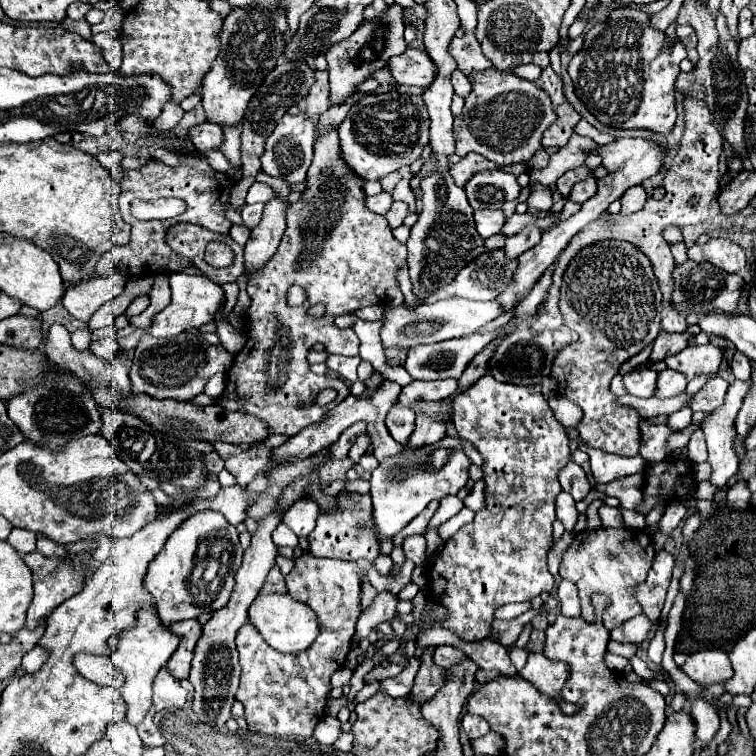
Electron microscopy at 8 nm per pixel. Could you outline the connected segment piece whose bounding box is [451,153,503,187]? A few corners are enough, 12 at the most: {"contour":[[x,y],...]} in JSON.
{"contour":[[469,153],[451,165],[451,177],[457,187],[481,171],[503,169],[503,165]]}

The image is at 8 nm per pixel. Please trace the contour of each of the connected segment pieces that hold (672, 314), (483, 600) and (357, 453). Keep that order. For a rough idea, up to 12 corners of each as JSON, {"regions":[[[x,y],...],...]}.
{"regions":[[[665,303],[661,319],[663,331],[683,333],[687,329],[685,315],[671,303]],[[539,385],[453,397],[485,507],[433,565],[443,627],[489,635],[553,587],[565,427]],[[361,434],[349,450],[348,456],[358,463],[371,444],[366,434]]]}

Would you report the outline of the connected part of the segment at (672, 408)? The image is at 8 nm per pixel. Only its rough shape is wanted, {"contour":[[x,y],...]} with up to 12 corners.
{"contour":[[685,393],[669,399],[619,397],[619,405],[633,407],[641,417],[657,417],[689,407]]}

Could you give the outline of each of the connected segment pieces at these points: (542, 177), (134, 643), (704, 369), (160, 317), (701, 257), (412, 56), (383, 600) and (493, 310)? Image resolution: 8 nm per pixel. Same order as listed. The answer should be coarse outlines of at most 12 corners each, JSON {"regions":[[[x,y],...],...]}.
{"regions":[[[573,135],[551,155],[545,169],[529,169],[537,183],[553,185],[565,171],[583,165],[597,147]],[[153,607],[121,635],[113,663],[125,683],[127,721],[151,707],[153,679],[179,637]],[[689,345],[665,359],[669,369],[693,379],[715,375],[723,351]],[[171,275],[173,299],[153,317],[153,337],[213,321],[223,287],[203,275]],[[709,239],[687,249],[727,273],[747,269],[747,253],[731,239]],[[409,47],[391,57],[391,75],[399,85],[427,89],[437,67],[431,57]],[[379,593],[357,621],[357,637],[365,639],[395,617],[397,597]],[[451,297],[387,307],[385,347],[479,333],[499,301]]]}

